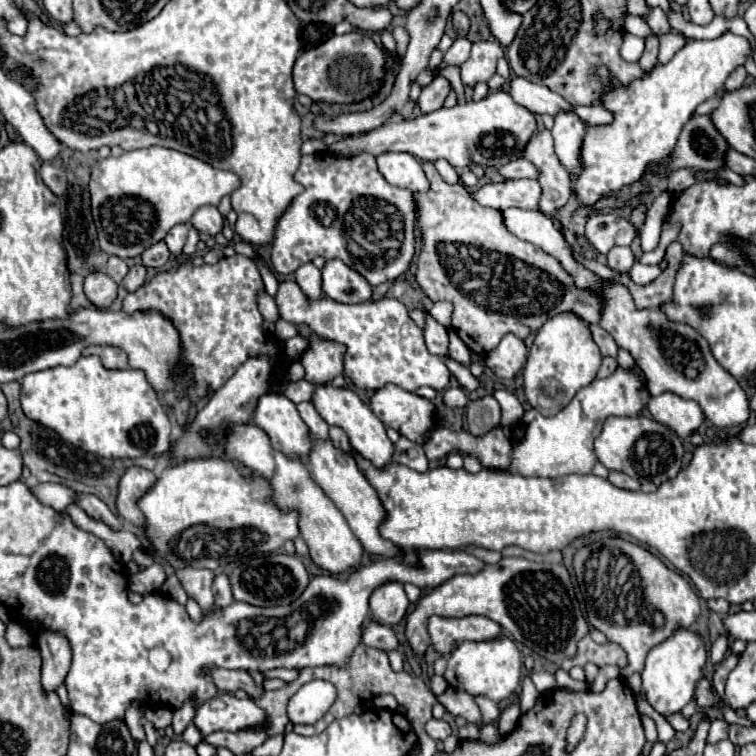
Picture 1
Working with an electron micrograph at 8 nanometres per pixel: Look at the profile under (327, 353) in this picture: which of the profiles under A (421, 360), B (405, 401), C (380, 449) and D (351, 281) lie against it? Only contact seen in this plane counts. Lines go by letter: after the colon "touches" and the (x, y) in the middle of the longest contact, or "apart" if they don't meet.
A: touches (338, 342)
B: apart
C: touches (322, 382)
D: apart

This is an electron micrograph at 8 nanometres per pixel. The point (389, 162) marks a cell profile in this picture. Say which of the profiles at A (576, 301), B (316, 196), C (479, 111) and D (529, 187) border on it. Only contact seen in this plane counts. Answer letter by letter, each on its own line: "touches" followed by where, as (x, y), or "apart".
A: touches (428, 180)
B: touches (387, 180)
C: touches (402, 152)
D: apart

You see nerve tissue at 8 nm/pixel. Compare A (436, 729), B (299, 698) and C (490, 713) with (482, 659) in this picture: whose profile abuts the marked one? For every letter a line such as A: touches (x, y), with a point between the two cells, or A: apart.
A: apart
B: apart
C: touches (488, 697)

